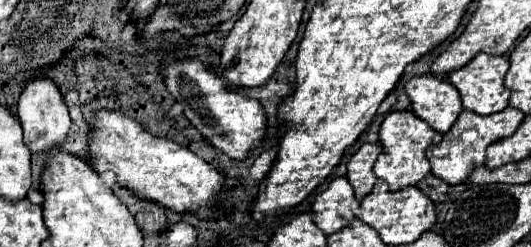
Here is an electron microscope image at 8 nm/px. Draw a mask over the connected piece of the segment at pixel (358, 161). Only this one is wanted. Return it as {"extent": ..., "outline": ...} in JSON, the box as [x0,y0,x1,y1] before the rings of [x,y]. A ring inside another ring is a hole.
{"extent":[348,143,382,201],"outline":[[[364,143],[348,161],[348,181],[352,183],[356,191],[356,199],[362,201],[374,187],[376,175],[374,175],[374,161],[380,155],[382,145],[380,143]]]}

